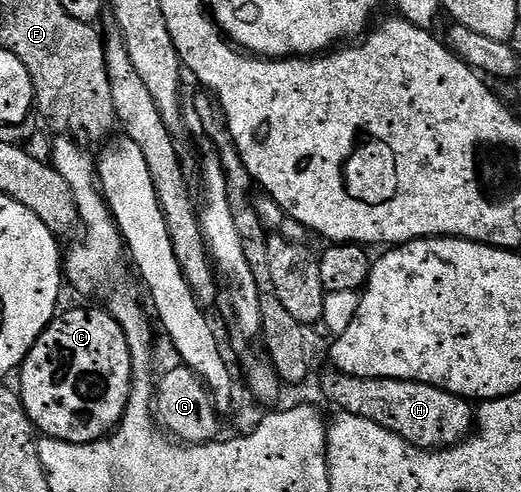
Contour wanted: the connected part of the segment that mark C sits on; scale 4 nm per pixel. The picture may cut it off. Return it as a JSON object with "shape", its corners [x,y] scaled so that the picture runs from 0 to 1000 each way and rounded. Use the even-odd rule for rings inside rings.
{"shape":[[[142,626],[106,640],[102,654],[77,679],[73,693],[38,742],[42,823],[58,860],[83,888],[123,902],[179,902],[217,880],[234,860],[250,791],[259,774],[257,730],[246,711],[246,687],[209,634],[188,626]]]}

